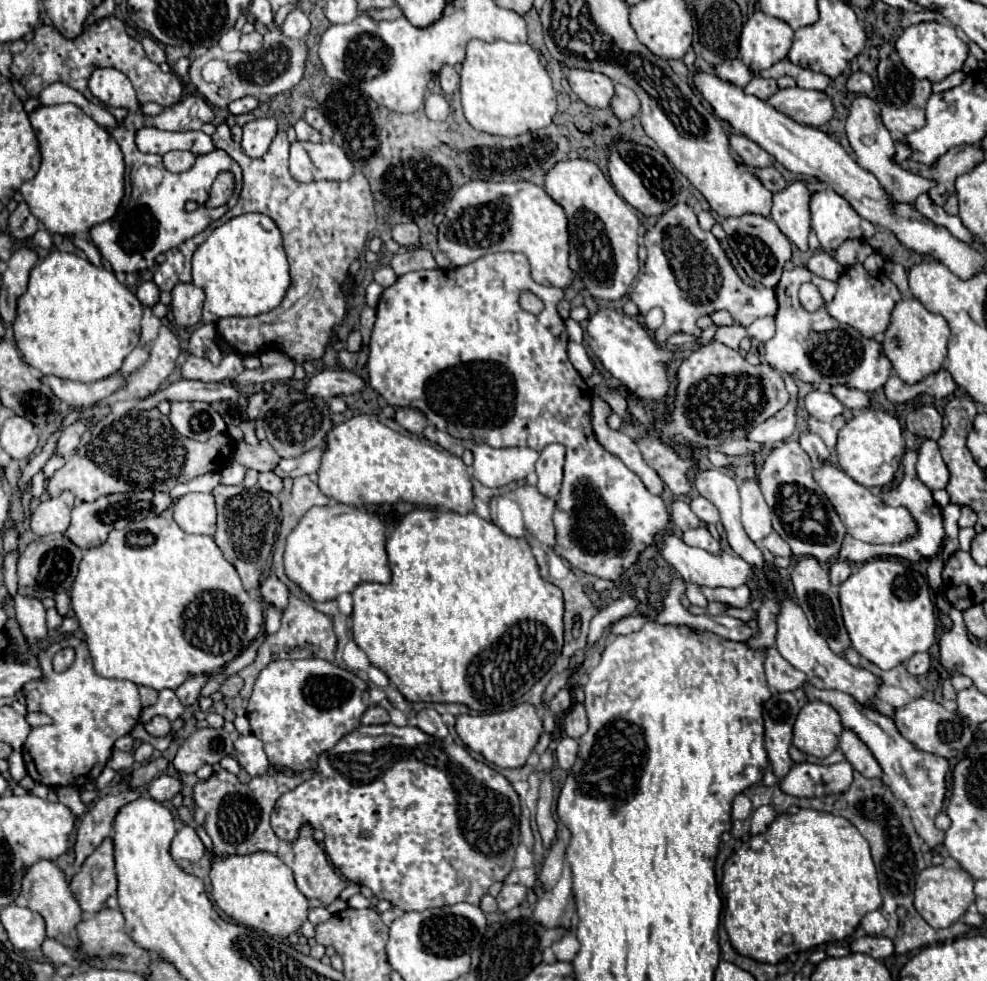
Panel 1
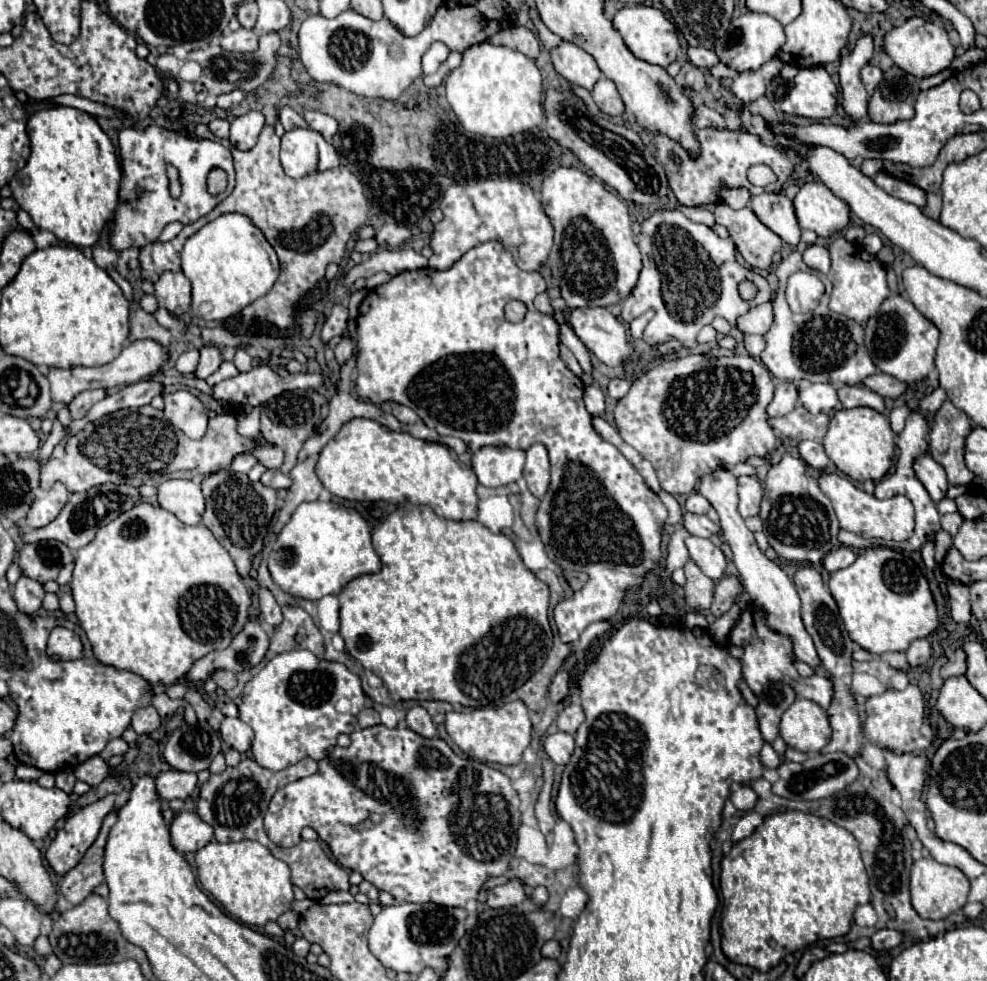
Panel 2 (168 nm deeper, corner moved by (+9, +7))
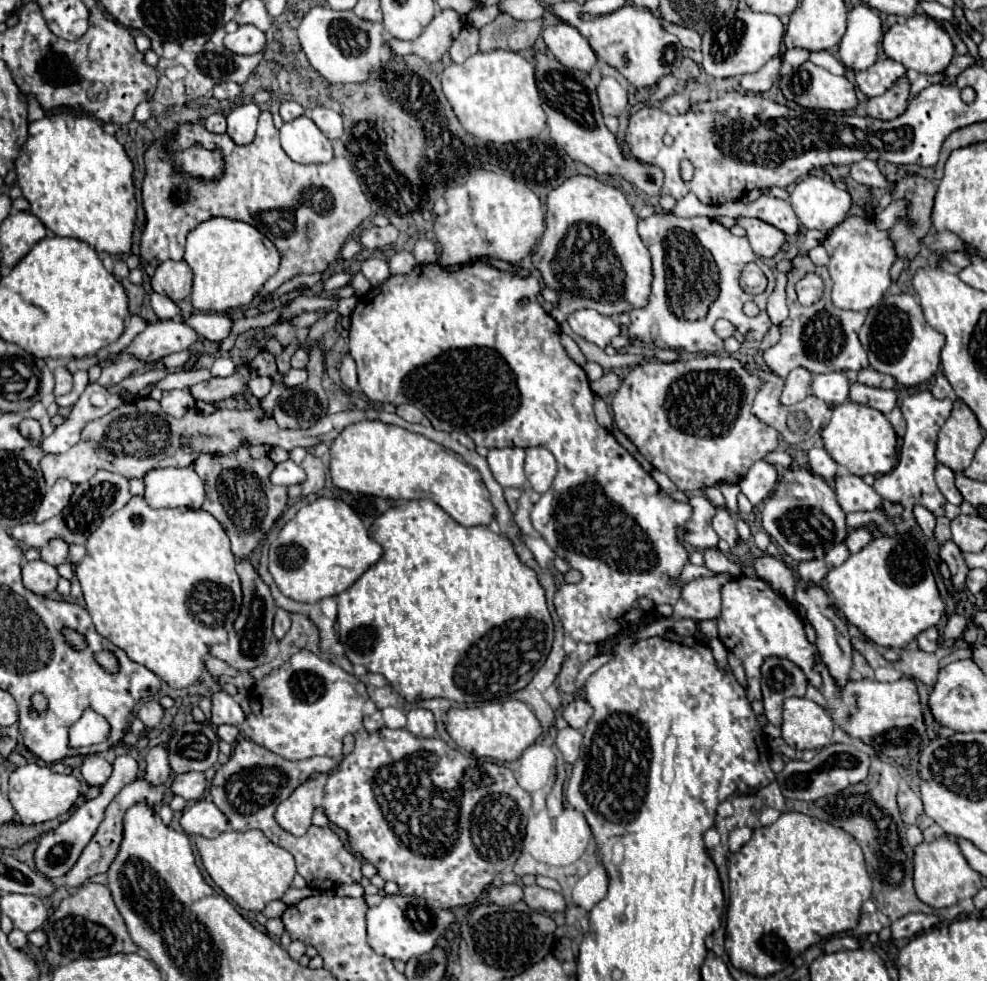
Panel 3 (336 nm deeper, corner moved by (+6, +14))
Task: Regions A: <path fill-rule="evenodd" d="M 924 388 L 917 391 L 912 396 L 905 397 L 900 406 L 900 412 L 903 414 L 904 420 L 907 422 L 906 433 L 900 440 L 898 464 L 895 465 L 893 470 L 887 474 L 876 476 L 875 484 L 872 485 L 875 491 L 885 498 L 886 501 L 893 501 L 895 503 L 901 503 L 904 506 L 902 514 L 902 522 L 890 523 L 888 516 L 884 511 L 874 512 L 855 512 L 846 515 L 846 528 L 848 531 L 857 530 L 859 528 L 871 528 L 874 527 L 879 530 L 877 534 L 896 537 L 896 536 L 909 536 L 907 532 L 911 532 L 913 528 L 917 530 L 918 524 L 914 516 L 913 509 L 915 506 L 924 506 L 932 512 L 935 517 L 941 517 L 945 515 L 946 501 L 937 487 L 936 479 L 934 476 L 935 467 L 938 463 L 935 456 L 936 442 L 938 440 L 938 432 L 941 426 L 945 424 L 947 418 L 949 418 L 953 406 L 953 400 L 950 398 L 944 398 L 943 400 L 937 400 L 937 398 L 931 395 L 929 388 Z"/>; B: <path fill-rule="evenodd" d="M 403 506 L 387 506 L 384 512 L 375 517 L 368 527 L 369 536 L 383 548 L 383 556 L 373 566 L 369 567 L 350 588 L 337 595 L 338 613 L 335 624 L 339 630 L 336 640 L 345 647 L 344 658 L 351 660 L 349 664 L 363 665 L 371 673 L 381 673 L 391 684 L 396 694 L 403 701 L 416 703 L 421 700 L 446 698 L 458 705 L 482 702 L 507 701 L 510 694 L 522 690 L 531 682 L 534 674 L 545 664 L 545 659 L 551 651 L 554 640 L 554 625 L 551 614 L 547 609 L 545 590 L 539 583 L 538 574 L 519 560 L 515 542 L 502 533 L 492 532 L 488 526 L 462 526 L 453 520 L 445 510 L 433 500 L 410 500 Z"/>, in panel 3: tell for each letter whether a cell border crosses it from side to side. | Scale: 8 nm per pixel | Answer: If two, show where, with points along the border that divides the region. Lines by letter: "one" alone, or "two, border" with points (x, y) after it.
A: one
B: one

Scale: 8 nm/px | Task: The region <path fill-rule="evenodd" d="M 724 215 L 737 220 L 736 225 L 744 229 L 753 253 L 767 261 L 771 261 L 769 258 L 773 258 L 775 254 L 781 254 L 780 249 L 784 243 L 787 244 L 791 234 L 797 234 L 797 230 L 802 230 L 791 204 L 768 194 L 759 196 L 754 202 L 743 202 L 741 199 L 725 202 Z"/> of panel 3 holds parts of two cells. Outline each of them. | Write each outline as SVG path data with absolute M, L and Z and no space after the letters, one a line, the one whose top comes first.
M768 194L759 196L754 202L743 202L741 199L725 202L724 215L734 219L740 216L759 218L784 232L787 237L797 234L797 230L802 230L791 204Z
M740 216L736 218L737 224L744 229L746 238L756 256L771 261L775 254L781 254L782 245L788 242L788 237L775 226L759 220L759 218L750 218Z

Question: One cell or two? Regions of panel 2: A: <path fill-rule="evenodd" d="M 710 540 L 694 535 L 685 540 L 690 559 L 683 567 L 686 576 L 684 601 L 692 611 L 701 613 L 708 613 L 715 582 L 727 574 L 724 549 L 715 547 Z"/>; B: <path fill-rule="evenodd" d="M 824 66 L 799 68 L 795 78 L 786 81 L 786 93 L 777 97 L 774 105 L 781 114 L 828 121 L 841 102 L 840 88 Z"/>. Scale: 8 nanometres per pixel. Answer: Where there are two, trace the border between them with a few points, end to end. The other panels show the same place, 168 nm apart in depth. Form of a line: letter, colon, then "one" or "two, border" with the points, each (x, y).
A: two, border (689, 560), (702, 571), (714, 582)
B: one

